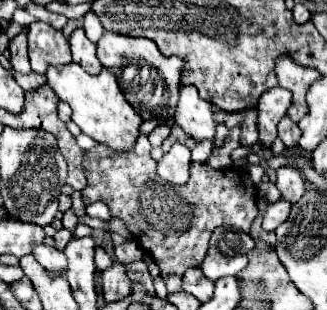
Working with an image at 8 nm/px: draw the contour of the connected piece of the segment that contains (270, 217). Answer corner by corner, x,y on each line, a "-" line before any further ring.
281,199
277,203
269,203
265,213
263,213
263,229
265,231
275,231
291,213
291,203

